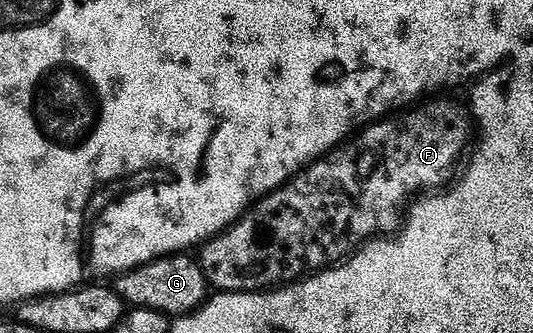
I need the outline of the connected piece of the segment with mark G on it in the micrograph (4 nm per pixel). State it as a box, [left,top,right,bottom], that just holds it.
[113,253,209,317]

